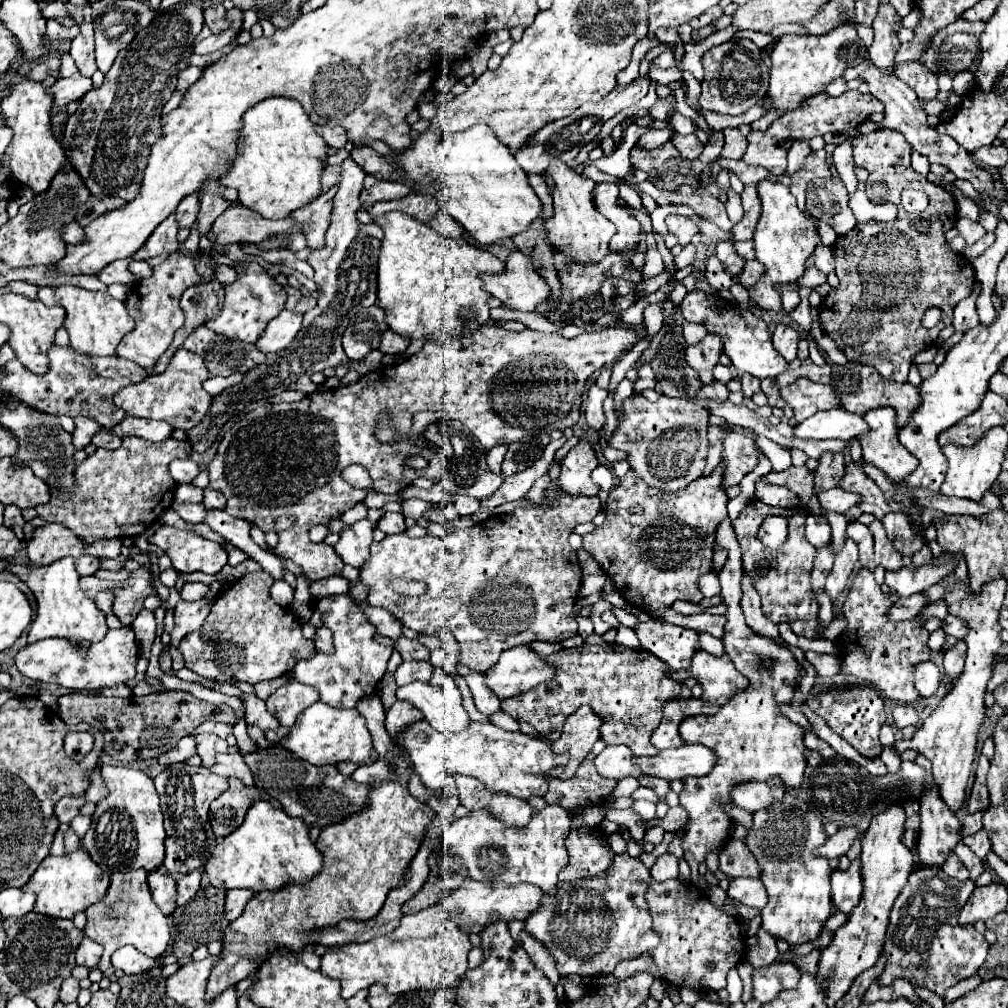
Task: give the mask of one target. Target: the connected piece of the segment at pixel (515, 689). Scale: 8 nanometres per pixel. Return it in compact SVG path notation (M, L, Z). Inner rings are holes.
M527 645L507 649L499 661L483 673L485 685L503 701L521 691L529 691L537 683L545 683L553 671L541 663L541 657Z

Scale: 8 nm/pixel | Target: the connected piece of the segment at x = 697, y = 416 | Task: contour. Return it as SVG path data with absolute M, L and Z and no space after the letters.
M631 395L625 399L623 407L625 413L609 443L615 449L629 453L631 469L641 475L649 487L679 491L701 477L707 459L709 413L697 401L661 395L657 403L649 403L643 395Z

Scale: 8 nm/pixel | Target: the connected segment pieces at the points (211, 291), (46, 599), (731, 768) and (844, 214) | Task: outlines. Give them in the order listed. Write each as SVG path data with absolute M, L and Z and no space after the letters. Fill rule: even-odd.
M213 279L209 283L187 287L183 291L181 309L185 313L185 325L175 333L171 347L161 355L161 359L153 367L155 375L165 371L165 367L169 365L175 351L183 345L183 341L193 333L195 327L205 325L207 321L215 319L221 313L221 303L223 303L223 285L217 279Z
M59 559L49 567L27 567L27 565L9 565L9 571L27 583L37 601L37 613L27 633L27 641L35 643L47 637L61 637L71 643L97 643L107 633L105 613L85 597L79 589L79 575L73 569L73 559Z
M725 517L715 531L715 541L721 547L729 549L727 563L723 565L719 573L721 581L721 595L727 605L727 623L725 623L725 637L723 645L729 657L733 657L735 667L751 679L751 687L745 691L739 691L725 707L719 709L717 715L705 717L689 717L681 723L679 735L685 743L701 743L709 749L713 749L717 763L705 777L689 777L683 781L683 791L679 795L681 807L687 811L687 823L683 827L683 851L685 861L691 865L691 869L697 869L699 863L705 861L705 857L711 851L721 851L725 843L731 839L731 831L717 831L717 805L731 801L731 789L735 785L751 783L751 781L771 781L779 777L785 787L801 787L803 771L805 771L805 743L803 743L803 727L791 723L789 719L779 715L779 703L789 703L793 699L793 687L795 677L801 669L801 665L795 661L793 653L789 653L785 647L759 637L749 625L745 623L743 611L739 607L739 581L741 581L741 549L735 539L735 531L731 527L731 519ZM763 657L771 657L773 665L763 667Z
M839 177L809 181L807 213L831 225L837 235L847 235L857 223L849 209L849 197L847 197L845 185Z

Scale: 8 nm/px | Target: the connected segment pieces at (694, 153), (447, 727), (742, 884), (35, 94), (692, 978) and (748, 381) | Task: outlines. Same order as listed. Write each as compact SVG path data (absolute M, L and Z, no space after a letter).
M676 133L671 141L681 151L681 157L685 157L685 159L697 159L704 148L704 145L694 134Z
M409 683L397 689L397 699L407 699L421 709L437 731L467 731L469 715L461 703L461 693L453 683L435 687L431 683Z
M733 879L727 889L727 895L729 899L747 907L763 909L767 903L767 893L761 879Z
M21 77L19 83L11 85L9 95L1 101L1 117L7 127L13 129L13 139L1 159L1 165L9 169L9 173L33 189L35 195L49 189L53 177L65 167L65 155L57 139L53 139L51 131L51 105L53 99L47 95L47 89L41 83L29 81Z
M669 879L665 883L651 881L645 897L653 917L653 931L661 937L661 943L637 959L619 963L613 977L621 981L635 971L647 971L677 989L693 989L699 993L725 989L729 969L733 969L745 953L745 937L741 933L739 919L725 915L707 895L679 879Z
M743 375L743 377L741 377L741 383L743 383L743 393L745 393L745 397L751 397L753 393L759 391L759 379L755 379L755 377L751 377L751 375Z

